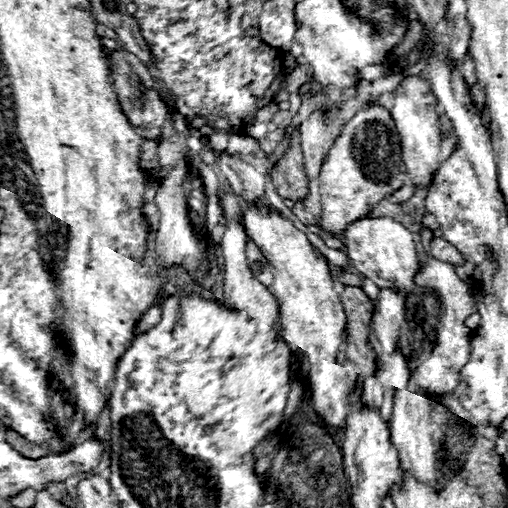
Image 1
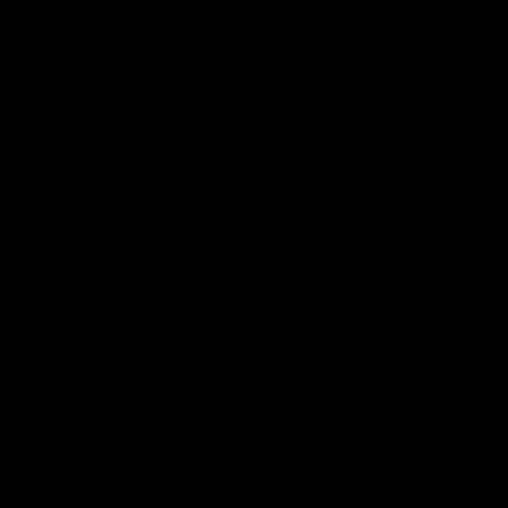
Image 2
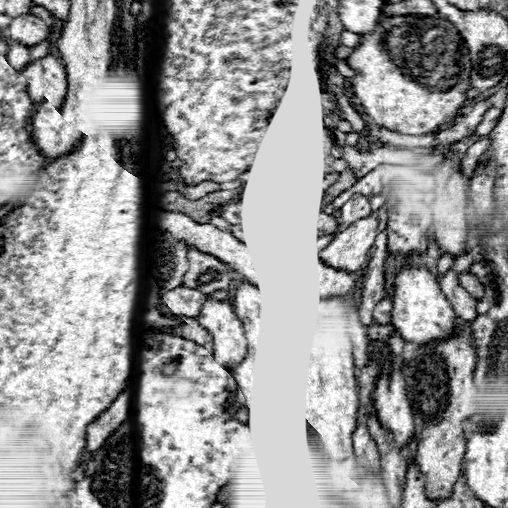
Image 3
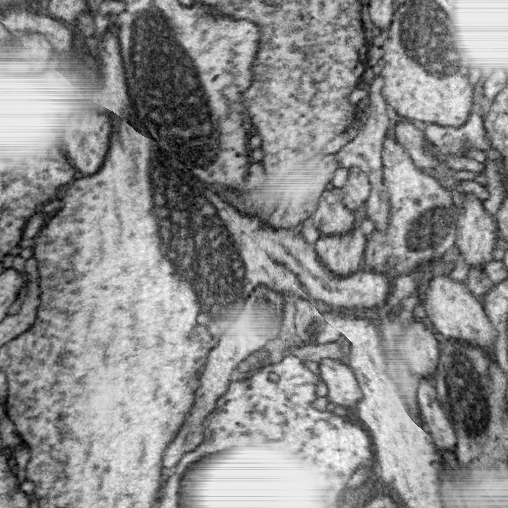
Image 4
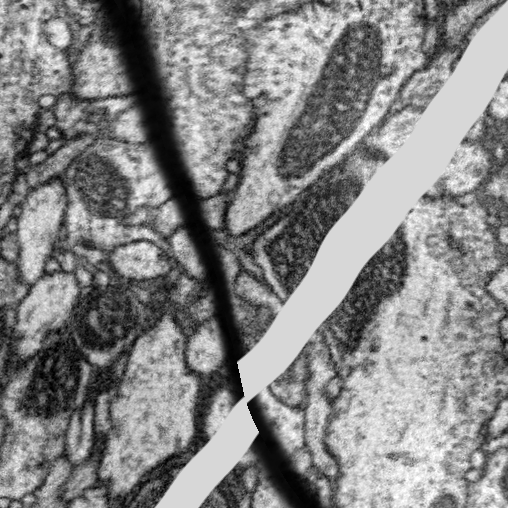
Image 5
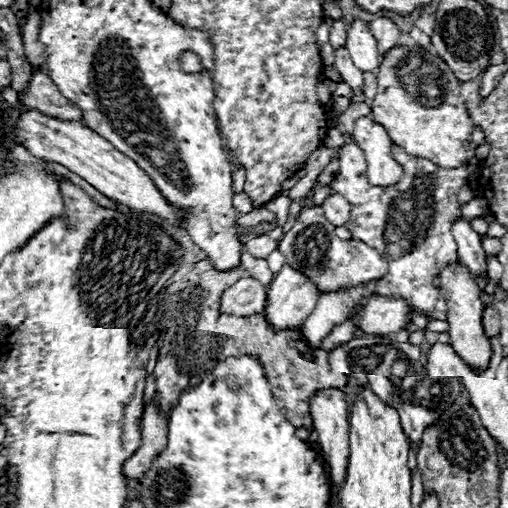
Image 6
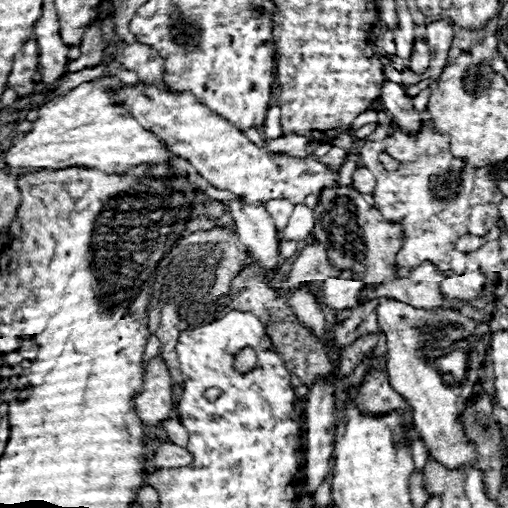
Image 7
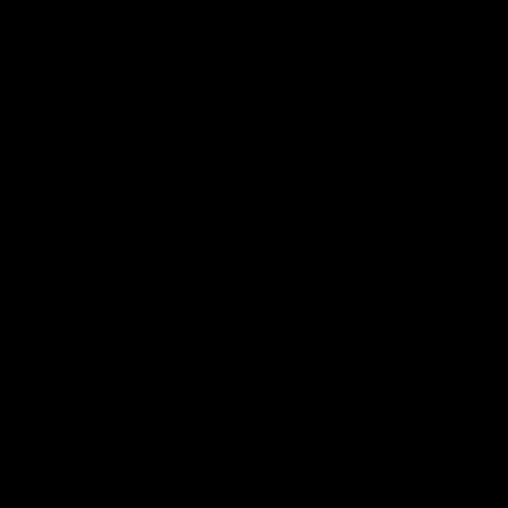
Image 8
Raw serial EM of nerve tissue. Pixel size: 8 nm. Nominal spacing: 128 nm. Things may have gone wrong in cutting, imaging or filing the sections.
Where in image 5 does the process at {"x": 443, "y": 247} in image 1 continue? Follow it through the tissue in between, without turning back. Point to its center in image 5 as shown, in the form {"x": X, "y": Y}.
{"x": 8, "y": 247}

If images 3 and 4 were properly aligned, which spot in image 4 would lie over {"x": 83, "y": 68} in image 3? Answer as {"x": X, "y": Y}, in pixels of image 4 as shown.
{"x": 82, "y": 73}

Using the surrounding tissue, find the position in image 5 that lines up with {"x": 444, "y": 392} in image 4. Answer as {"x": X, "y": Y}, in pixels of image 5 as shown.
{"x": 85, "y": 360}

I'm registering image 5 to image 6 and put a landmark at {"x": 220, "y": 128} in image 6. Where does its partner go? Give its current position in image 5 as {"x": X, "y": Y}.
{"x": 248, "y": 112}

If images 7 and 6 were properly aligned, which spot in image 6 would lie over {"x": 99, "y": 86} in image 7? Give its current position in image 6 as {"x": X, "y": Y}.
{"x": 49, "y": 144}

